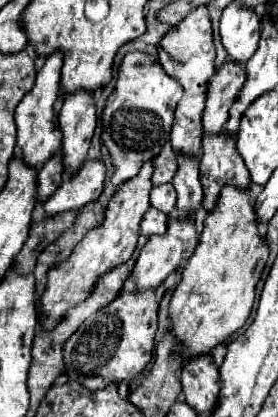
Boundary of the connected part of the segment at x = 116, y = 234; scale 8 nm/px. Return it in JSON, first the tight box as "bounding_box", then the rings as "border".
{"bounding_box":[40,161,154,329],"border":[[[146,161],[146,165],[140,167],[136,177],[124,181],[118,187],[114,199],[110,199],[110,203],[106,207],[106,219],[102,221],[102,225],[90,229],[90,233],[86,233],[86,237],[74,247],[74,253],[66,261],[54,265],[48,271],[46,291],[40,301],[40,309],[42,309],[40,321],[42,321],[44,329],[52,329],[64,317],[64,313],[70,305],[86,299],[92,285],[96,283],[96,279],[102,273],[110,271],[112,267],[116,267],[132,257],[138,235],[140,235],[140,221],[142,221],[146,209],[150,209],[150,189],[154,187],[150,181],[152,173],[154,173],[154,165],[152,165],[152,161]]]}

